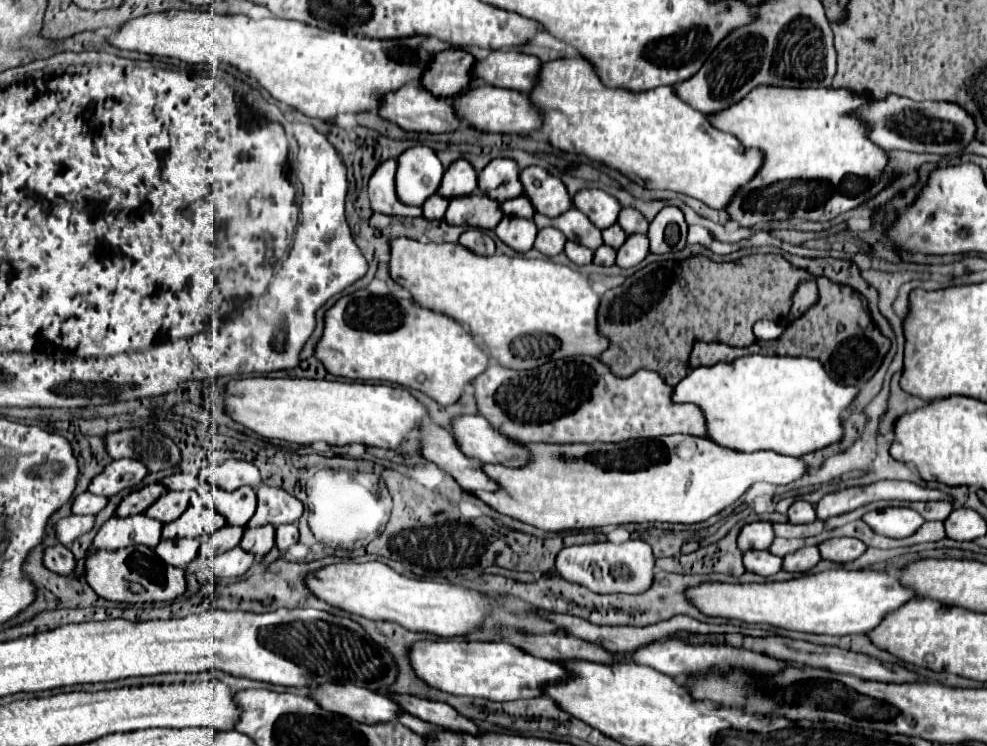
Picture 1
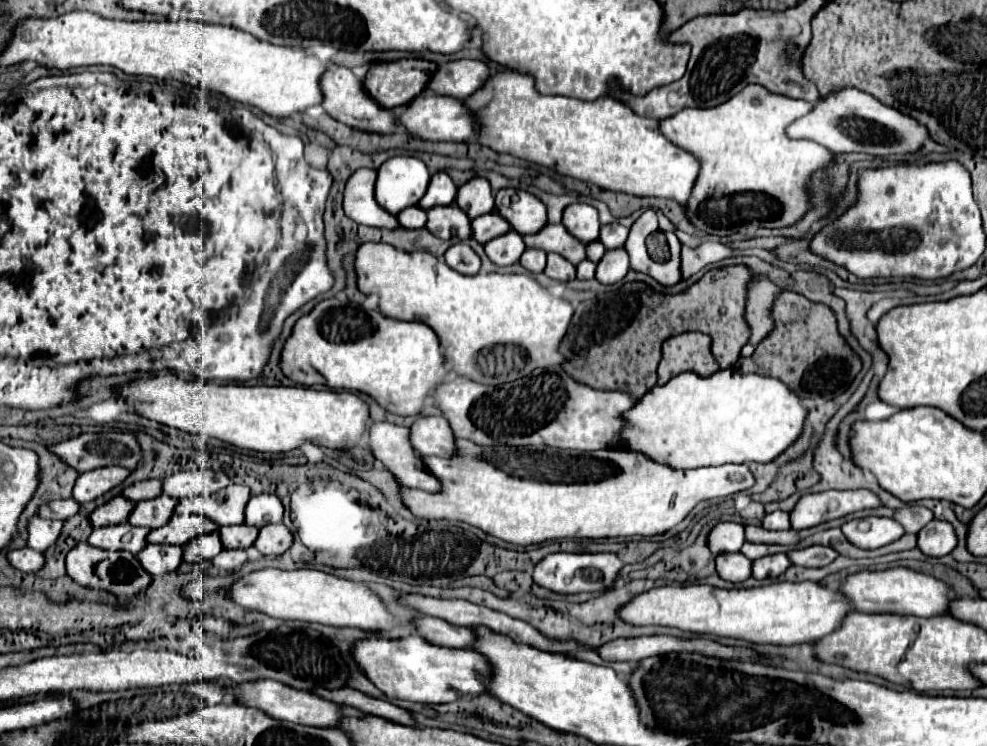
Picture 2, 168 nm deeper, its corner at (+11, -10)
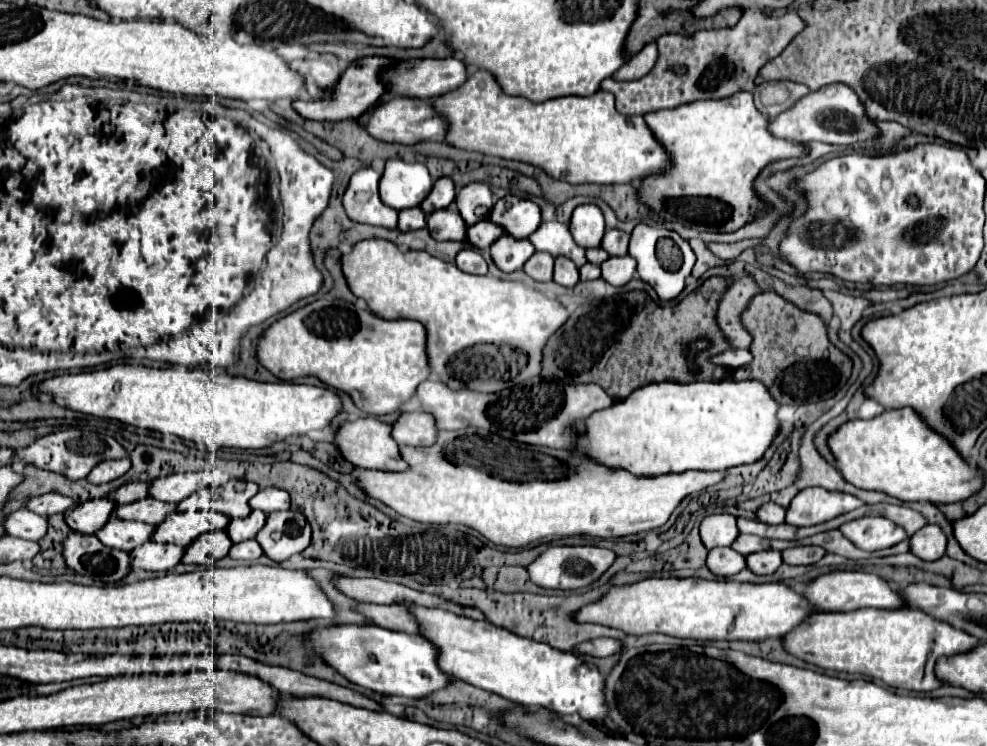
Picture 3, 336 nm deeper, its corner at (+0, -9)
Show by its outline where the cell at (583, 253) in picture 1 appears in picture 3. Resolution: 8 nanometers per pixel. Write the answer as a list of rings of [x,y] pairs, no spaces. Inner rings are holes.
[[[560,256],[554,264],[554,282],[562,286],[576,286],[578,284],[578,268],[572,260]]]

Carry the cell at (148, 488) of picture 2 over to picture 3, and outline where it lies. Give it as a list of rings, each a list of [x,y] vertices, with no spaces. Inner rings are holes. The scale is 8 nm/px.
[[[130,482],[120,486],[116,492],[110,492],[108,498],[112,498],[116,504],[128,504],[128,502],[136,502],[148,496],[148,484],[144,482]]]

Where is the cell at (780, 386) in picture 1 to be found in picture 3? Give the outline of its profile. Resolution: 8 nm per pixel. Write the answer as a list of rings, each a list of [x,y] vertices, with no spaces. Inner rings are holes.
[[[726,378],[726,380],[720,380],[720,382],[690,382],[690,384],[654,382],[654,384],[646,384],[644,388],[636,388],[636,392],[632,392],[630,396],[626,396],[624,400],[614,402],[612,408],[608,408],[608,410],[604,408],[600,412],[594,412],[592,416],[588,416],[584,440],[580,440],[580,444],[576,444],[576,448],[570,448],[570,450],[572,452],[580,452],[584,456],[592,456],[592,460],[596,460],[596,464],[604,464],[606,468],[626,468],[634,476],[658,476],[658,474],[686,472],[686,470],[720,470],[722,472],[726,468],[740,466],[740,464],[752,464],[752,462],[756,462],[756,460],[762,458],[762,454],[766,452],[766,448],[770,446],[770,442],[772,442],[772,438],[776,436],[776,430],[778,430],[776,410],[778,410],[776,400],[770,396],[770,392],[766,390],[766,386],[760,384],[758,380],[734,382],[734,380]]]

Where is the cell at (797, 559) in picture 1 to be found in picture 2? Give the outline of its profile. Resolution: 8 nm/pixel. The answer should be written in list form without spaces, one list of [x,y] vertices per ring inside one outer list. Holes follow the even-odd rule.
[[[785,553],[777,555],[767,555],[757,561],[753,561],[753,577],[755,579],[767,579],[767,577],[779,577],[783,575],[793,563]]]

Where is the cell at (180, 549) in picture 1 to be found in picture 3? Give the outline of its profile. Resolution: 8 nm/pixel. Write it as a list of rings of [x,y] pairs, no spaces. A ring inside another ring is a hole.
[[[152,540],[130,552],[132,568],[152,570],[152,572],[168,572],[170,568],[180,564],[182,554],[184,548],[176,544],[156,544]]]

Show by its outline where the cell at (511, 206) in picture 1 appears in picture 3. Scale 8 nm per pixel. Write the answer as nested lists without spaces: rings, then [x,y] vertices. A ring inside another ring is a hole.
[[[482,220],[480,224],[474,224],[468,228],[468,242],[476,248],[490,248],[492,242],[496,242],[504,230],[490,220]]]

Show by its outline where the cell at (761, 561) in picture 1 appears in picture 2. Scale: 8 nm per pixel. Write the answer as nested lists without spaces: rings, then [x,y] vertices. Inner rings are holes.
[[[723,553],[717,557],[717,573],[731,583],[743,583],[753,575],[753,561],[743,553]]]

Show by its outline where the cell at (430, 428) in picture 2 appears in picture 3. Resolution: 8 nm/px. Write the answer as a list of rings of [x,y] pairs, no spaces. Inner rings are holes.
[[[402,412],[392,424],[392,438],[400,446],[430,446],[436,440],[434,418],[426,412]]]

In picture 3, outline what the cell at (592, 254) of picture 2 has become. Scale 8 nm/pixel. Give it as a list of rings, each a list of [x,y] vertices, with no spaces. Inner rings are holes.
[[[588,248],[588,250],[586,250],[586,260],[588,260],[590,264],[598,264],[598,266],[600,266],[600,264],[602,264],[604,260],[608,260],[608,258],[610,258],[610,256],[608,256],[602,248]]]

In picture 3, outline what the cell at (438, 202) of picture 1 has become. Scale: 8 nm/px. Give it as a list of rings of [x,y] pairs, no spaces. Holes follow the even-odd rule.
[[[418,206],[398,212],[398,230],[400,232],[410,232],[410,230],[424,228],[424,226],[426,226],[426,216]]]

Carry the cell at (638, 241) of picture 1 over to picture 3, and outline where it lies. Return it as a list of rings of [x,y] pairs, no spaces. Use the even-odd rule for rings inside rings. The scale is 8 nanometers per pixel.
[[[614,256],[608,258],[604,264],[600,264],[602,268],[602,278],[612,284],[612,286],[624,286],[630,282],[632,274],[636,272],[636,260],[632,256]]]

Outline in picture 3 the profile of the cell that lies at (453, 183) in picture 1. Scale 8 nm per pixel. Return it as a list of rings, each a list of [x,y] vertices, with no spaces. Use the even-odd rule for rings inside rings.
[[[440,178],[440,180],[434,184],[430,196],[424,198],[424,202],[420,204],[420,208],[422,208],[424,214],[430,214],[430,212],[434,212],[434,210],[448,208],[448,206],[454,202],[454,198],[456,198],[454,182],[452,182],[450,178]]]

